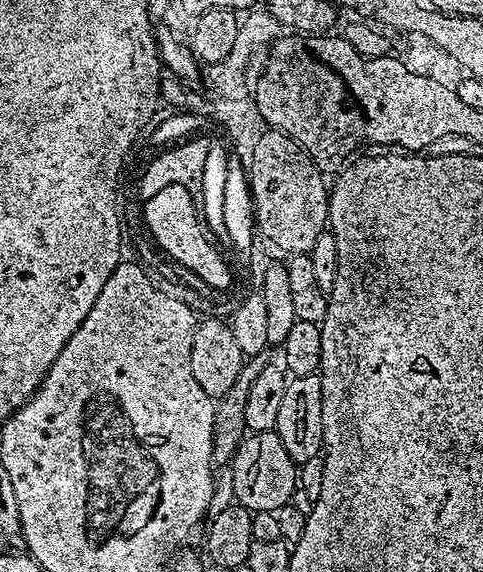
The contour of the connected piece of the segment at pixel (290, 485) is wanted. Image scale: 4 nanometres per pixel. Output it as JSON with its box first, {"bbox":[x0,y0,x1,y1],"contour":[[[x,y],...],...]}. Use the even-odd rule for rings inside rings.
{"bbox":[232,429,299,510],"contour":[[[277,429],[256,430],[247,433],[238,445],[232,459],[234,466],[234,494],[237,505],[247,510],[279,510],[282,506],[291,505],[295,490],[299,489],[299,467],[288,456],[284,440],[280,440]]]}

